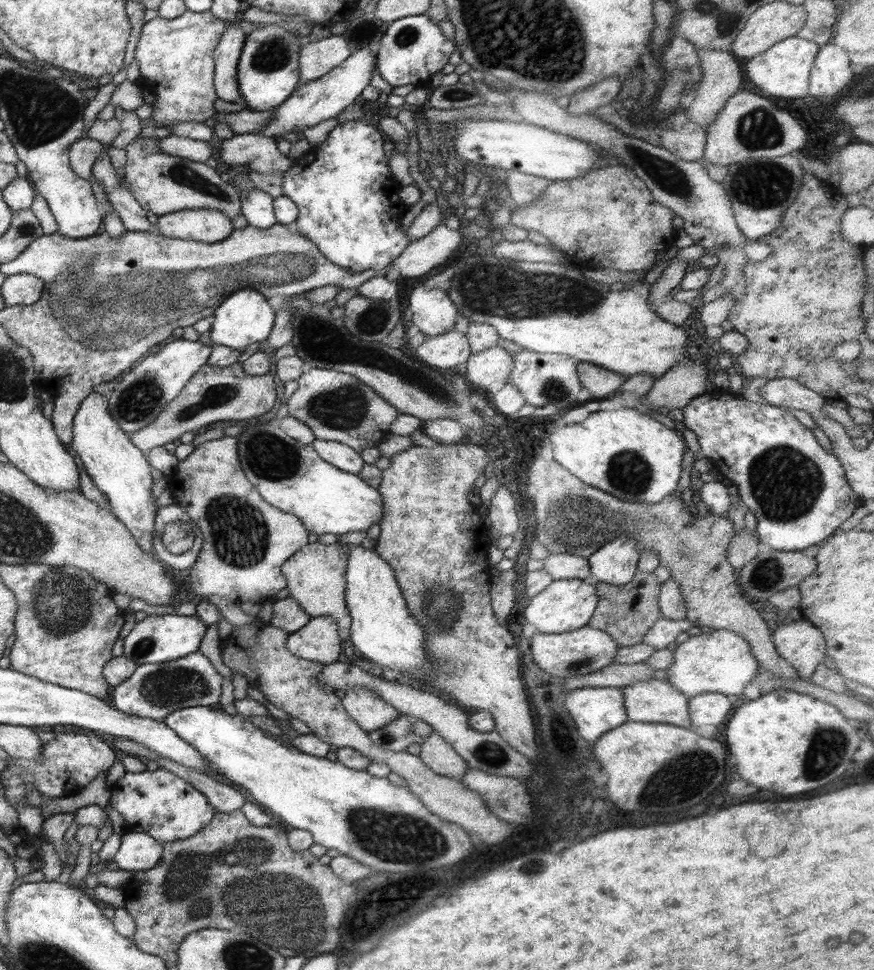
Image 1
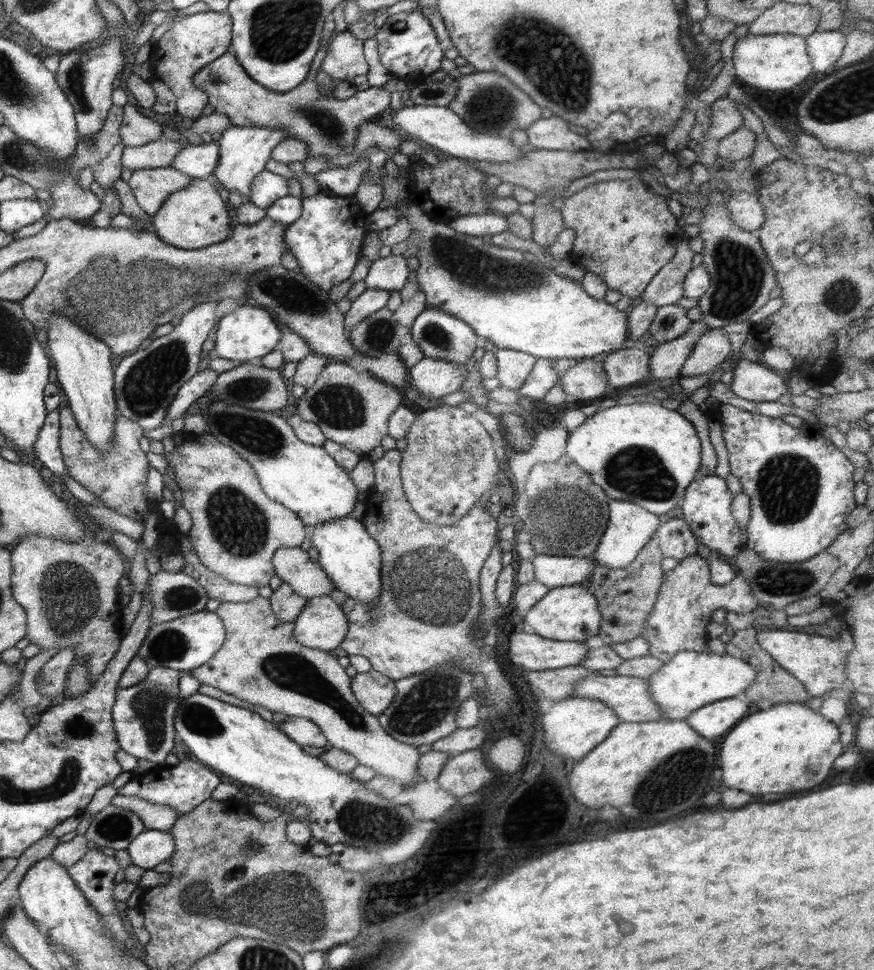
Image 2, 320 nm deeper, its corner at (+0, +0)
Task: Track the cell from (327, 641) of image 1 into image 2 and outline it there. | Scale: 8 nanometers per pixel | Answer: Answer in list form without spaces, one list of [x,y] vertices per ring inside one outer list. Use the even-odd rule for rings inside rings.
[[[329,595],[306,599],[293,624],[292,633],[299,644],[325,652],[339,646],[348,627],[342,608]]]

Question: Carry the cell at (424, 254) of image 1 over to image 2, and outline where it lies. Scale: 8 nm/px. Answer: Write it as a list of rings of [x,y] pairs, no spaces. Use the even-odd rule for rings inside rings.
[[[389,255],[370,262],[363,282],[367,289],[401,290],[407,282],[409,271],[401,255]]]

